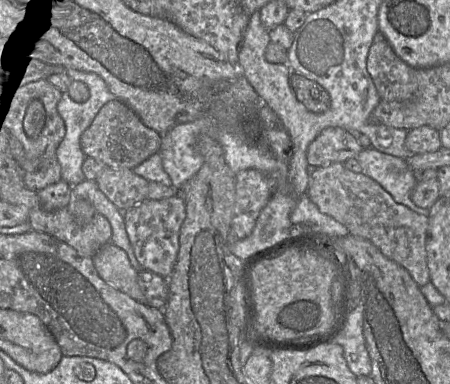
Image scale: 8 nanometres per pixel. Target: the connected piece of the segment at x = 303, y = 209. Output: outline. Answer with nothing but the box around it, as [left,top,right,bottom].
[290,194,349,238]

